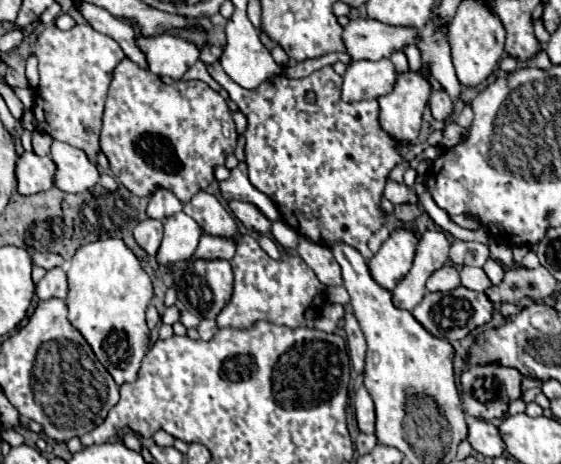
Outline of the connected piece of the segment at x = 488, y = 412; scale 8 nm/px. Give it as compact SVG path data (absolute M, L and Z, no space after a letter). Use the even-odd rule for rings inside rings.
M473 365L461 373L461 399L465 415L473 419L503 419L511 401L521 397L521 373L501 365Z

